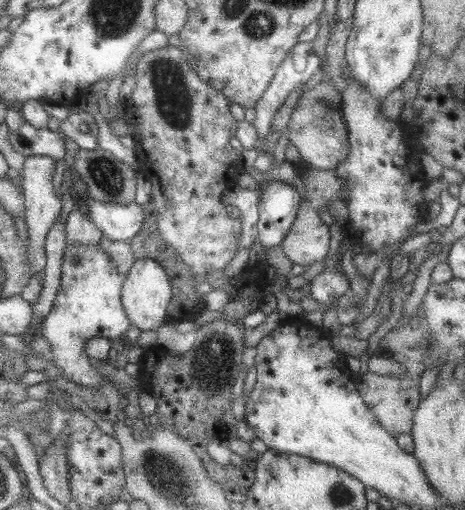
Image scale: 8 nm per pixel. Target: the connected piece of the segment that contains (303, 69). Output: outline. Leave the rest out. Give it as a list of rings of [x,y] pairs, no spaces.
[[[313,41],[298,42],[285,55],[284,61],[281,61],[280,67],[276,69],[276,73],[268,86],[268,89],[262,94],[258,104],[256,104],[256,119],[254,119],[253,127],[256,129],[257,137],[264,141],[271,133],[274,117],[277,115],[280,106],[288,99],[298,86],[305,84],[314,73],[321,69],[321,61],[318,55],[312,50]]]

